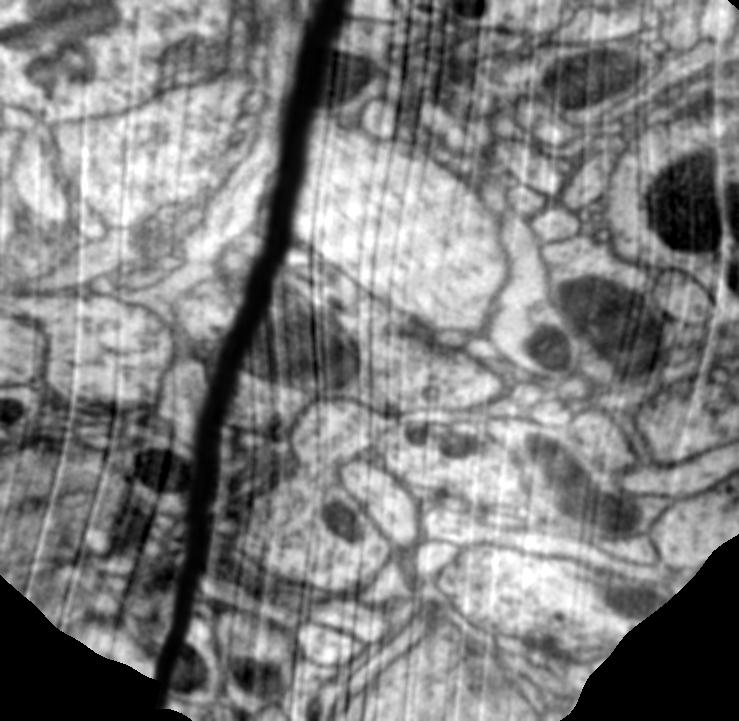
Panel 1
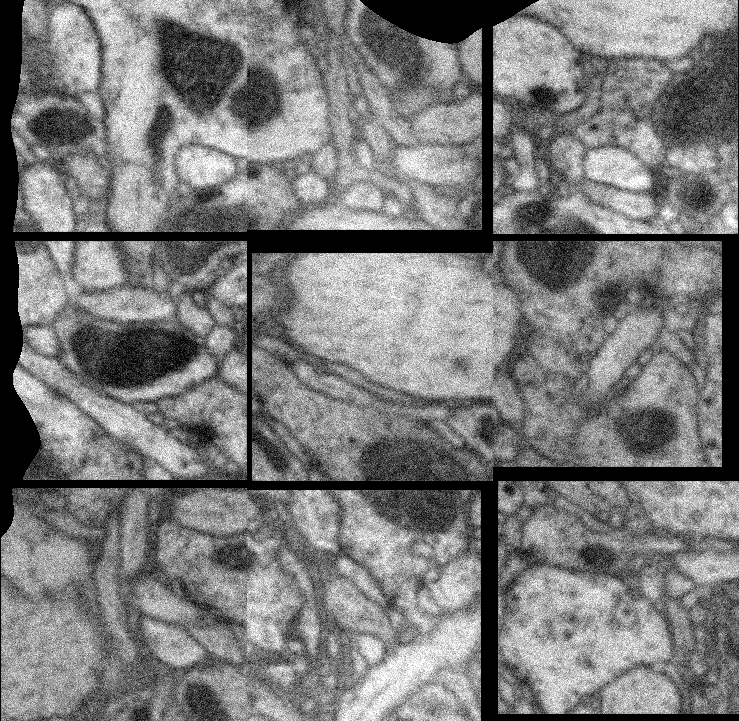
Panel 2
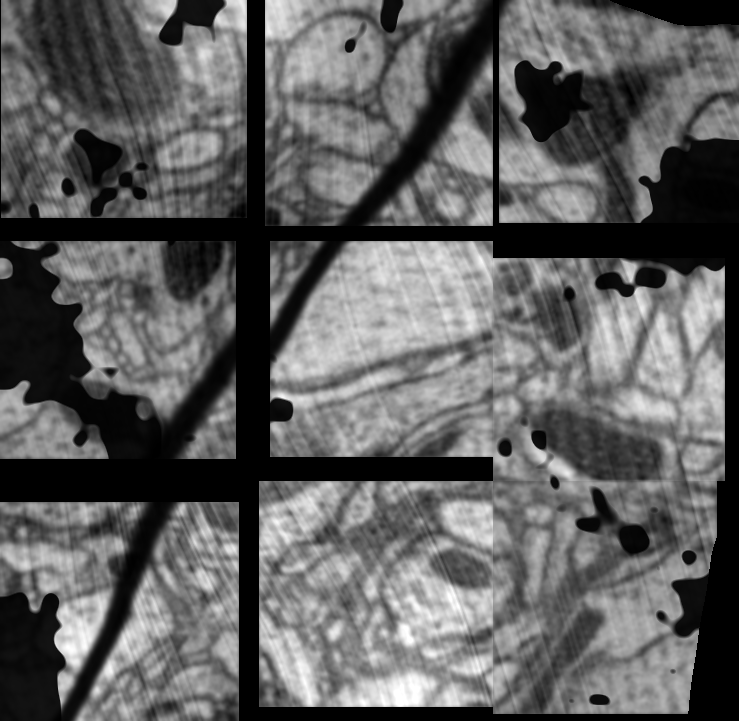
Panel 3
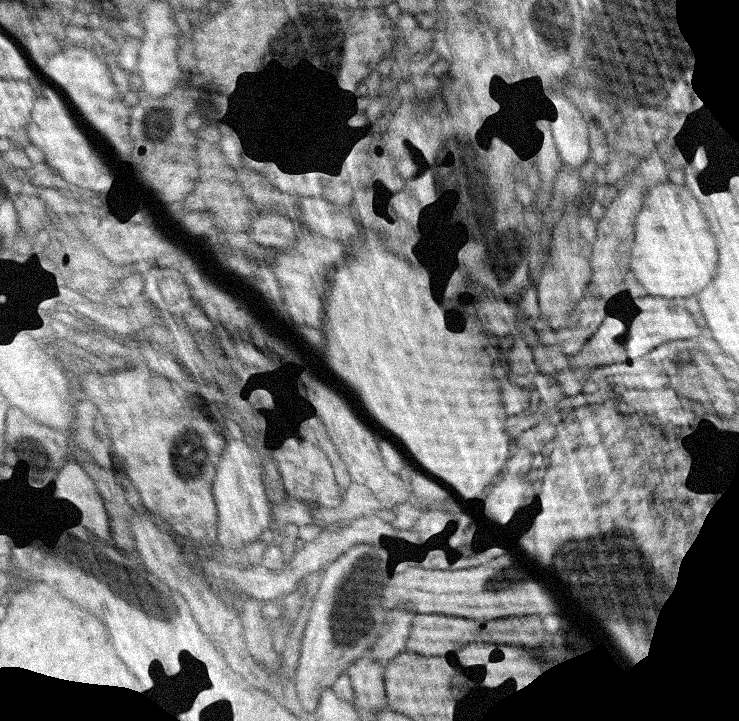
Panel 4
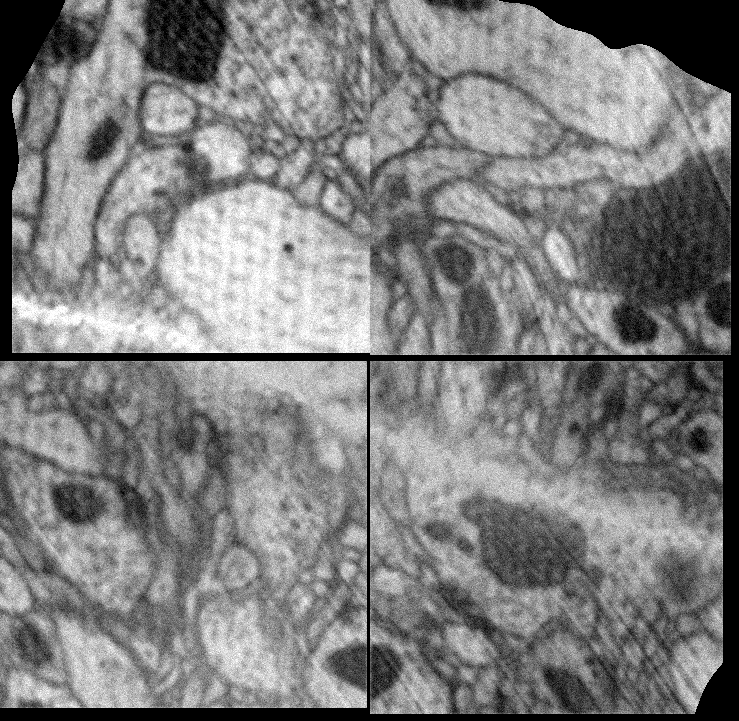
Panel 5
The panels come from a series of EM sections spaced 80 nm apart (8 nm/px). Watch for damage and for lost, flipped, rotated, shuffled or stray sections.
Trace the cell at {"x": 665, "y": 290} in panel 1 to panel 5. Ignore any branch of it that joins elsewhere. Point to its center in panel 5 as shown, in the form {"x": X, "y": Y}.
{"x": 167, "y": 111}

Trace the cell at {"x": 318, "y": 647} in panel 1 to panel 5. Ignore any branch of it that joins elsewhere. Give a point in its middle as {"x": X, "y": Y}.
{"x": 8, "y": 590}

